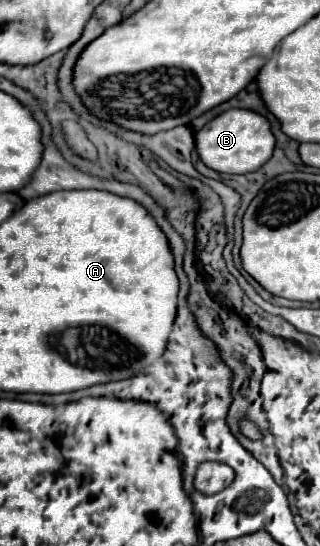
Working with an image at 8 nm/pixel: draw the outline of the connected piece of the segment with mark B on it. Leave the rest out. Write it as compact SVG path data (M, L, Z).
M228 110L196 132L196 152L200 160L208 168L224 174L246 174L262 168L264 162L270 160L274 144L276 140L268 120L252 110Z

